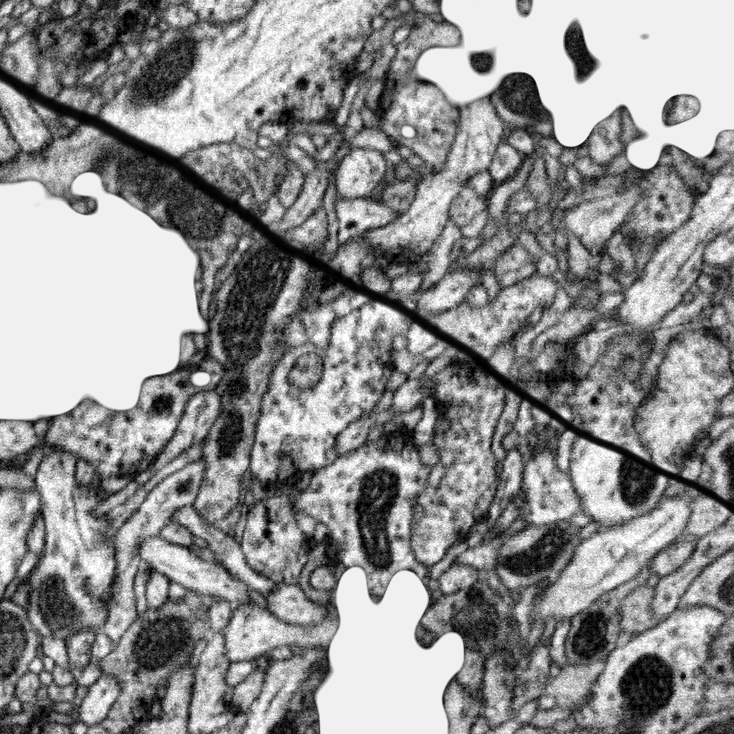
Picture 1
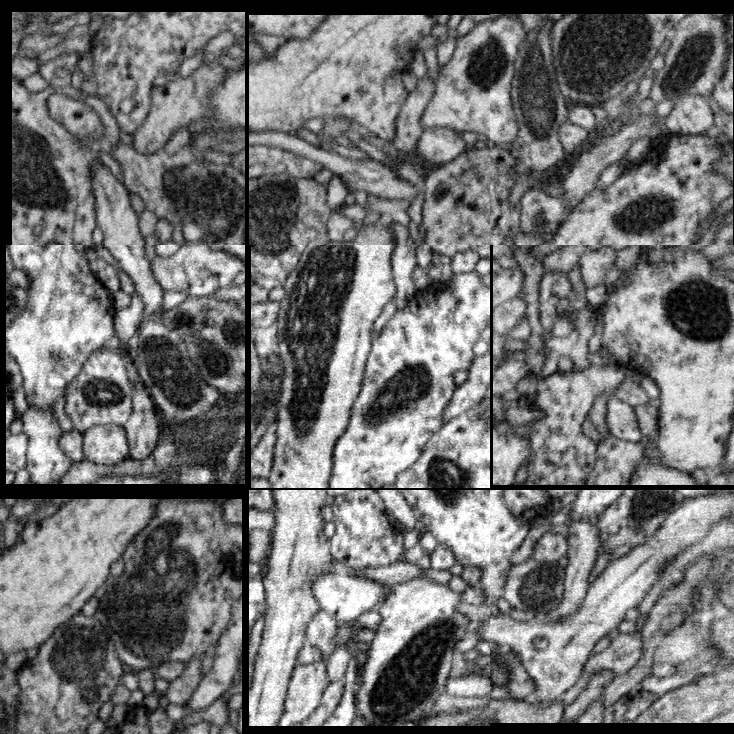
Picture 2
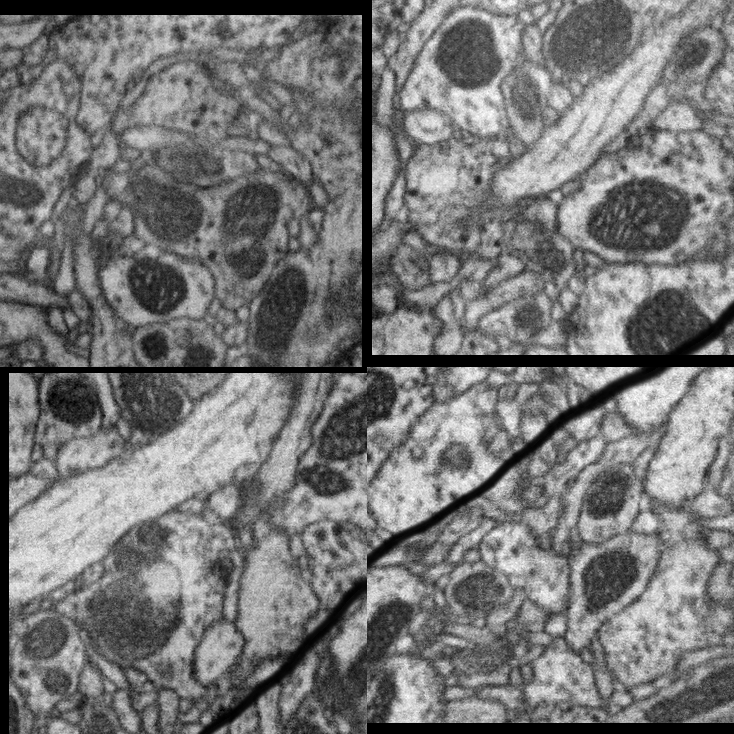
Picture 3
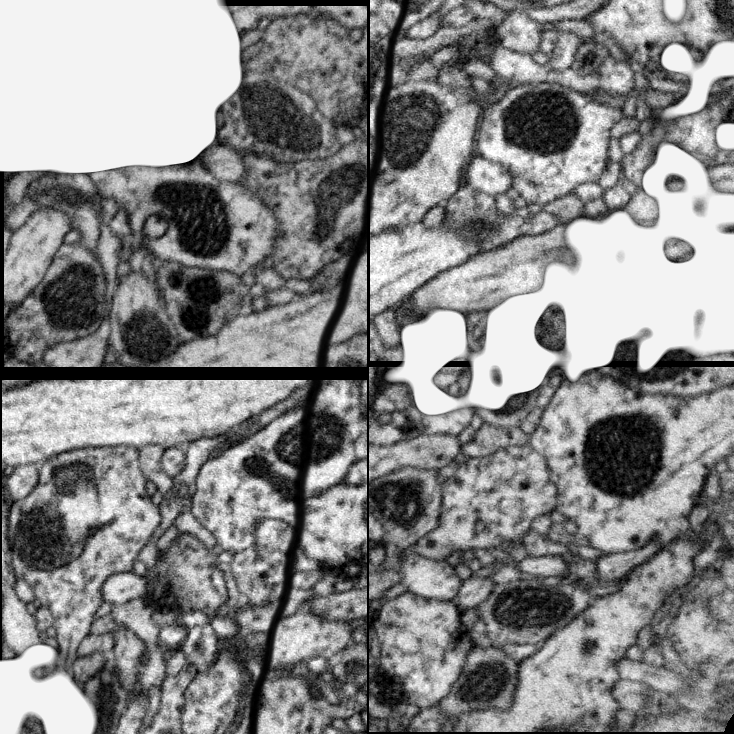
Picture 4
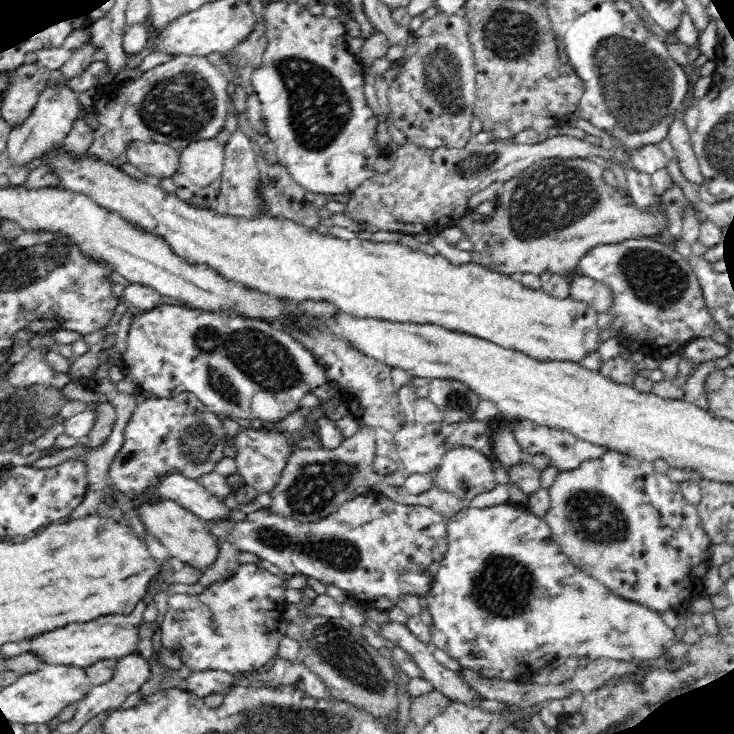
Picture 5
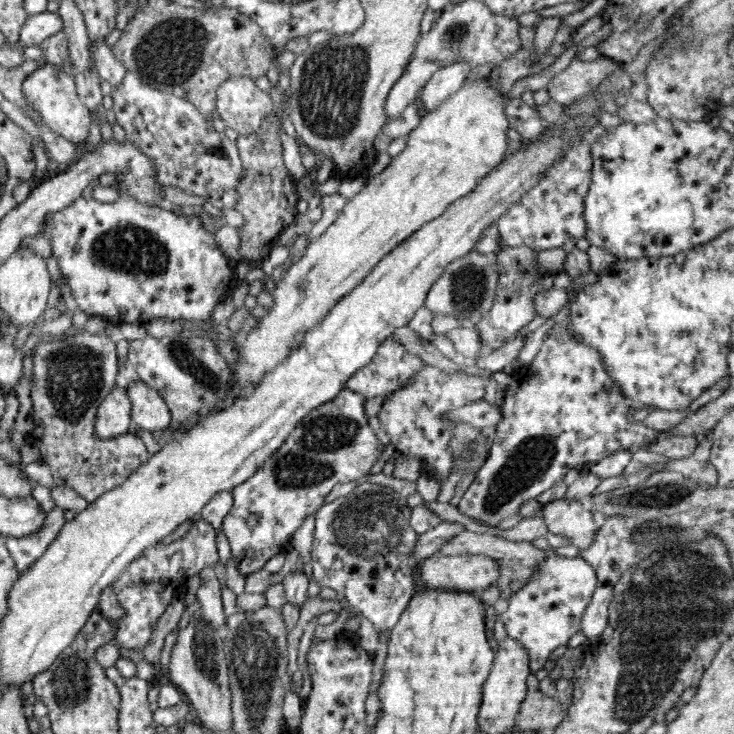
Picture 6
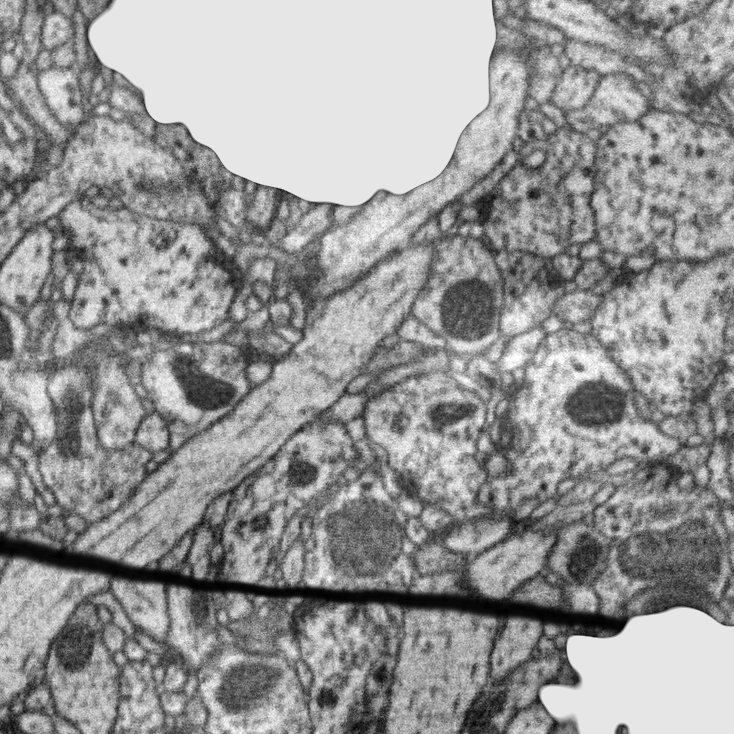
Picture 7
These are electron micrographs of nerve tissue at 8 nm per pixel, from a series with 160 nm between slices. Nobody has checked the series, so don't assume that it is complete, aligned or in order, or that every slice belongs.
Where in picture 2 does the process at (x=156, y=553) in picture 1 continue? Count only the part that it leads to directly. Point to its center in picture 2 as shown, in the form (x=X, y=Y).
(x=345, y=597)

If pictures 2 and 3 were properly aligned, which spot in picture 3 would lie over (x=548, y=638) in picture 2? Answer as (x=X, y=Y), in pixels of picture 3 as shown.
(x=492, y=645)

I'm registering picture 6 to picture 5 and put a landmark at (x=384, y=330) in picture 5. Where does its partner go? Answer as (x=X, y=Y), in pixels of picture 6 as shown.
(x=365, y=309)

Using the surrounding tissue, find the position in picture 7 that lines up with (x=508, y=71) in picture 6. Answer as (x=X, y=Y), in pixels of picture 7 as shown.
(x=507, y=75)

